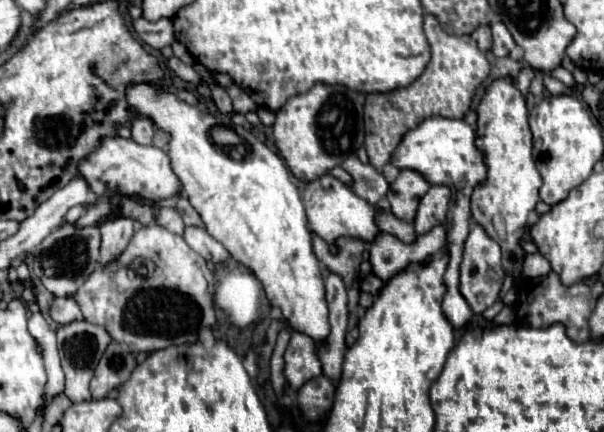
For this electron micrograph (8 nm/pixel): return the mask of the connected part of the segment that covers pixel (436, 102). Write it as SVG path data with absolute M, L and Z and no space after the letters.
M434 16L424 18L424 34L428 36L432 58L424 74L414 80L410 86L388 92L388 94L368 94L364 104L364 148L370 156L370 164L382 172L392 160L392 152L398 148L404 134L416 128L422 120L430 116L442 118L464 118L470 110L470 102L478 86L488 78L490 64L486 54L478 48L472 36L450 36L442 30Z

